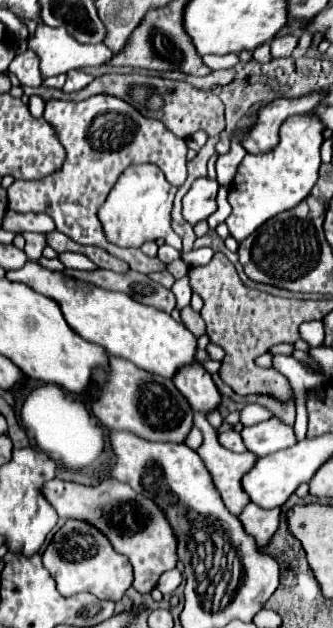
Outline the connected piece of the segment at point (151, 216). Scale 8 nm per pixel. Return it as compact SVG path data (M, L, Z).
M155 164L129 166L115 182L105 204L99 208L99 220L103 224L107 240L125 248L129 246L139 248L143 242L163 238L167 244L171 244L181 252L181 240L171 230L173 198L175 198L175 186L167 184L167 178Z

